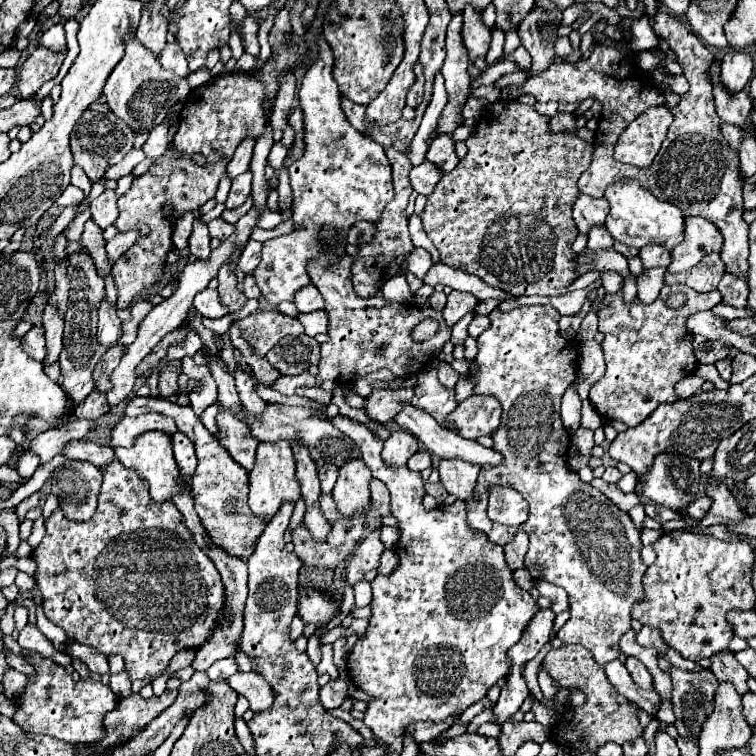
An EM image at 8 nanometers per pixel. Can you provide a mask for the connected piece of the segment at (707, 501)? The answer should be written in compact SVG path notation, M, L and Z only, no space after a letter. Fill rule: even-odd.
M709 496L697 498L685 512L681 512L681 516L691 516L693 520L701 520L707 514L707 510L711 508L711 504L713 504L713 500Z

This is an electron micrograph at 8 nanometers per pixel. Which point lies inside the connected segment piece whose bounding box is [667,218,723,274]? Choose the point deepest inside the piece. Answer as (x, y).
(701, 237)

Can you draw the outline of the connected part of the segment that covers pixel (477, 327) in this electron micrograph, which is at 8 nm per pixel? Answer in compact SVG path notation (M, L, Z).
M475 316L473 322L469 324L469 336L479 338L481 332L485 332L489 328L489 318L487 316Z

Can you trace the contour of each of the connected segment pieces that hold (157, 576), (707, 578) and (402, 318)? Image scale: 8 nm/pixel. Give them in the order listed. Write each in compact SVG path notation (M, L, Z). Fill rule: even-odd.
M113 462L113 464L109 464L103 470L103 484L101 484L101 494L99 494L99 506L97 506L95 516L89 522L71 522L57 508L45 520L45 528L47 528L45 538L41 540L41 544L31 554L31 558L37 564L35 582L37 582L37 586L43 592L43 610L45 610L45 616L53 624L57 624L59 628L65 630L67 642L79 642L79 644L93 646L97 652L101 652L105 656L113 656L113 654L123 656L125 670L127 670L129 678L137 680L137 678L147 678L147 676L153 676L153 678L159 676L169 666L169 660L175 656L175 652L179 652L183 648L199 648L211 636L211 626L215 624L215 620L219 616L219 610L223 606L223 582L221 582L221 576L219 576L215 564L193 542L191 532L185 526L183 514L175 508L175 504L173 502L157 504L155 500L151 500L149 488L147 488L145 480L141 480L133 470L123 468L119 462Z
M687 530L665 532L653 544L653 550L657 560L643 576L645 598L633 606L633 618L643 626L657 628L665 644L687 660L699 662L715 652L729 650L733 626L725 622L725 614L731 608L755 608L751 584L755 550L745 542L723 542Z
M319 256L307 266L313 286L317 286L325 298L325 310L329 316L329 340L321 344L319 374L313 376L315 386L323 384L325 380L355 382L381 368L391 370L399 378L419 374L429 368L435 360L437 350L441 350L443 344L451 338L451 328L445 324L441 310L435 310L431 306L419 308L417 304L387 302L381 290L377 290L377 296L361 298L357 296L357 292L353 292L351 266L351 256ZM425 316L433 316L439 322L439 332L431 340L417 344L411 340L411 330Z

